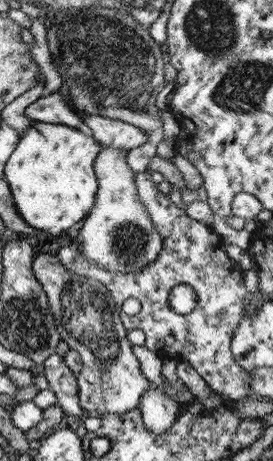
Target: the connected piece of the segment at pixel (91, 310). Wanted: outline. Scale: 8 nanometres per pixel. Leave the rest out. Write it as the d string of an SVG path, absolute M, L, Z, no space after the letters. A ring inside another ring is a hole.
M40 253L33 257L32 272L40 282L48 298L48 308L57 328L59 339L66 342L68 349L80 355L82 362L80 372L75 377L78 387L79 406L86 414L106 415L106 413L126 413L140 405L140 397L150 389L148 379L144 377L138 361L132 354L131 345L126 339L127 331L123 329L116 312L116 304L110 292L96 279L80 277L67 273L56 261L54 255Z

